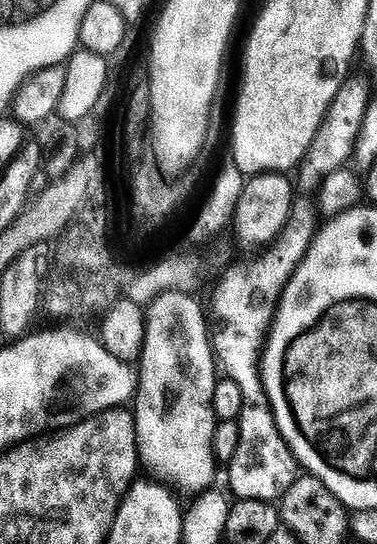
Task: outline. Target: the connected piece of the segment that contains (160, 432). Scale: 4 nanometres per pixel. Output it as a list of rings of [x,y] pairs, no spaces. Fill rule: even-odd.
[[[107,313],[102,319],[103,325],[99,332],[102,344],[116,358],[133,363],[141,354],[141,363],[137,365],[139,382],[133,400],[133,414],[136,419],[138,458],[142,468],[146,468],[162,484],[171,487],[176,485],[192,495],[198,494],[200,489],[210,488],[219,461],[209,440],[209,433],[207,437],[206,427],[214,420],[216,411],[214,400],[209,398],[209,387],[199,379],[201,375],[193,358],[190,355],[177,357],[173,339],[153,337],[149,345],[143,345],[139,337],[144,337],[145,331],[121,327],[117,315]],[[169,389],[173,393],[173,403],[167,411]],[[205,409],[210,409],[209,414],[205,413]]]

